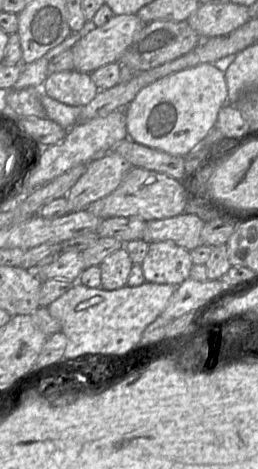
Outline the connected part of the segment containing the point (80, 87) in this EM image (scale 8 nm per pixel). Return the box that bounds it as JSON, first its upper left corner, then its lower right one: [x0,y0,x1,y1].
[42,70,98,106]

